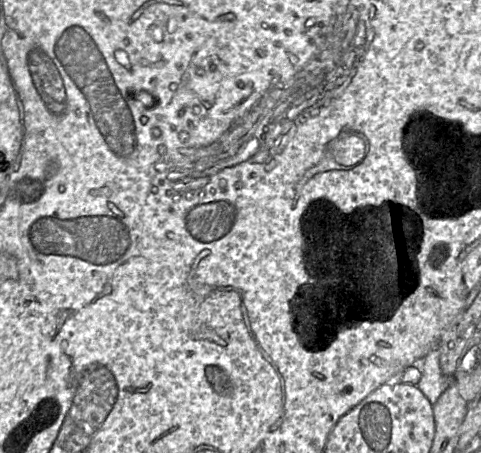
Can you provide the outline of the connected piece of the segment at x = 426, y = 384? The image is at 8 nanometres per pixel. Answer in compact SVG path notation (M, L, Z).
M433 349L421 362L422 377L417 387L434 405L441 394L453 384L453 377L443 374L440 367L440 351Z

